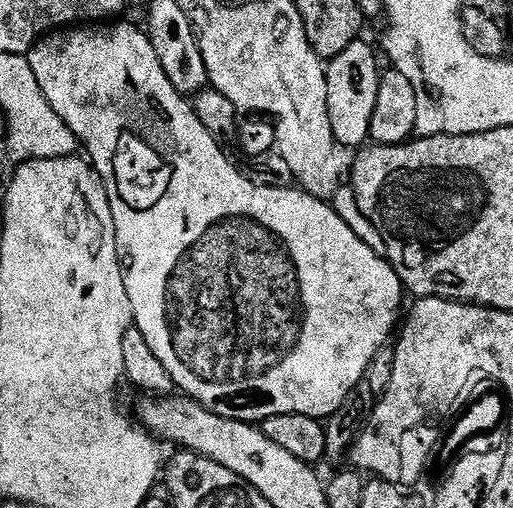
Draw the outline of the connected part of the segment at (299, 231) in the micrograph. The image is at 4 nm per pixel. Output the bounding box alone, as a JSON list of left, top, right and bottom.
[25,23,404,423]

